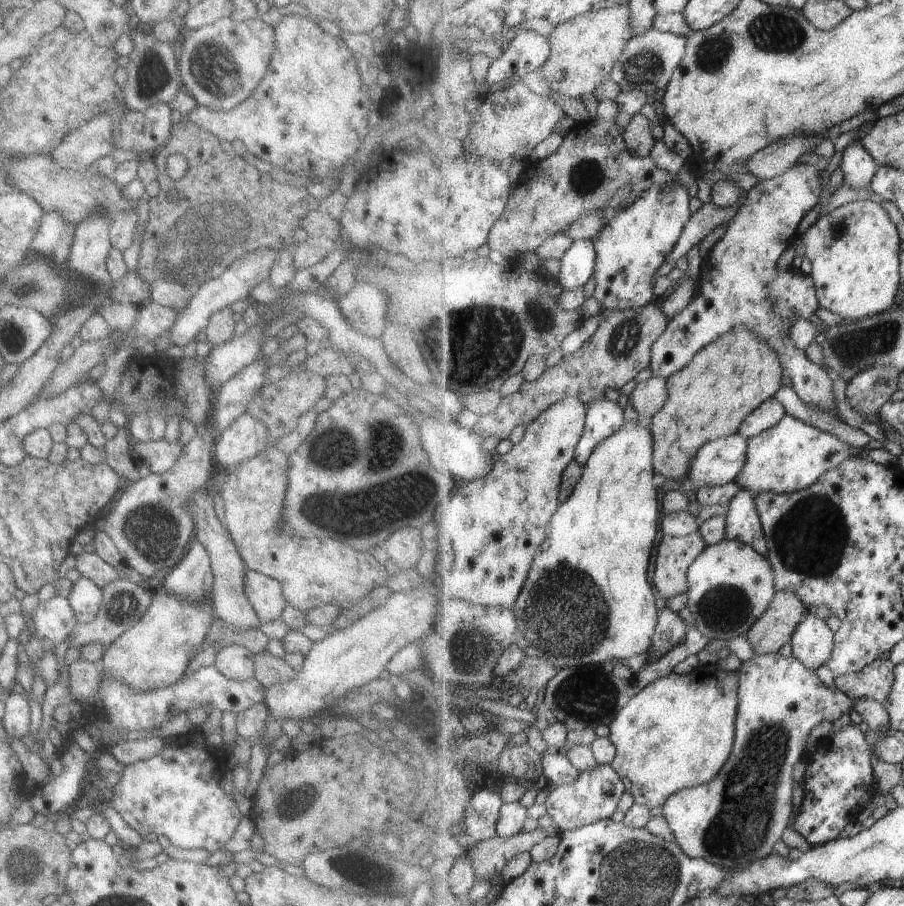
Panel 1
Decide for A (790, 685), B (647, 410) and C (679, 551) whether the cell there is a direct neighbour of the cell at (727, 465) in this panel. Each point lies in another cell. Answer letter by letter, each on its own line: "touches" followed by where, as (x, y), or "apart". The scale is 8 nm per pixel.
A: apart
B: apart
C: apart

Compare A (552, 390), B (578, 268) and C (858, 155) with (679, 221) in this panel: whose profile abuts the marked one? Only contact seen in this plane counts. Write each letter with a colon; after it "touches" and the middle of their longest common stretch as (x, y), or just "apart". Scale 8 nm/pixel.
A: touches (627, 309)
B: touches (596, 258)
C: apart

